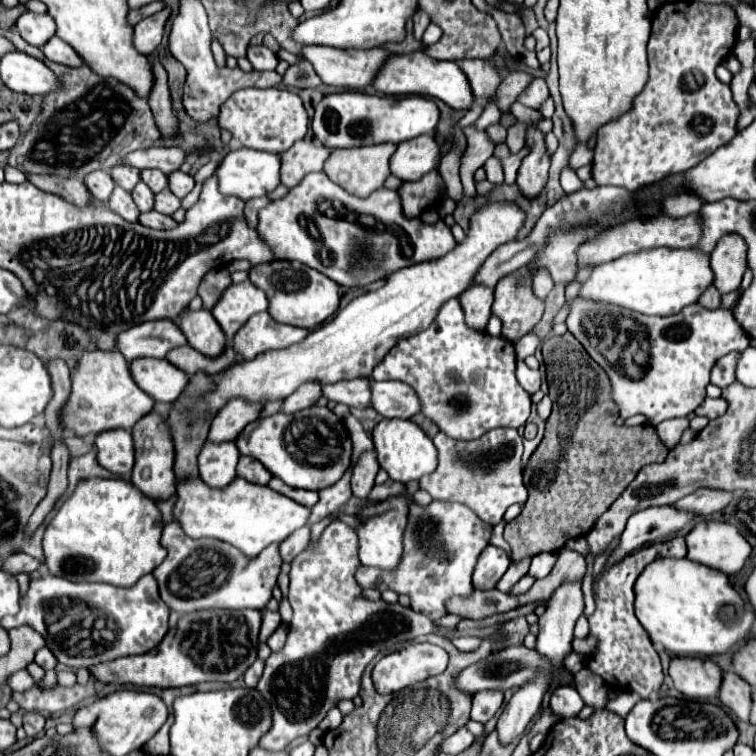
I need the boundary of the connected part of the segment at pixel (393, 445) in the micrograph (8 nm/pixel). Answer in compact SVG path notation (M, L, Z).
M383 419L373 429L373 443L377 449L377 461L379 465L389 473L391 479L409 483L413 479L421 479L423 475L429 475L437 467L437 449L433 441L421 431L421 427L413 421L405 419Z

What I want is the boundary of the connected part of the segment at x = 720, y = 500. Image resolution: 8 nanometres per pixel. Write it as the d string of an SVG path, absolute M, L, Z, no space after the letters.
M697 489L695 493L683 497L681 501L677 501L677 507L687 507L687 511L699 511L699 515L711 515L717 511L723 511L733 499L731 491L723 491L723 489Z

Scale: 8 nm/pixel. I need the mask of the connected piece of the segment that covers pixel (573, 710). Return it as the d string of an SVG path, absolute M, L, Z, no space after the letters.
M561 685L551 695L551 711L553 711L553 715L557 715L561 719L577 717L583 707L585 707L585 703L583 703L581 695L571 685Z

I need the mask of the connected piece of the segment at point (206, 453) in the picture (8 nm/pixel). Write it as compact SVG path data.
M205 443L203 453L199 453L199 477L209 485L223 489L237 477L237 463L239 463L239 449L235 443Z

